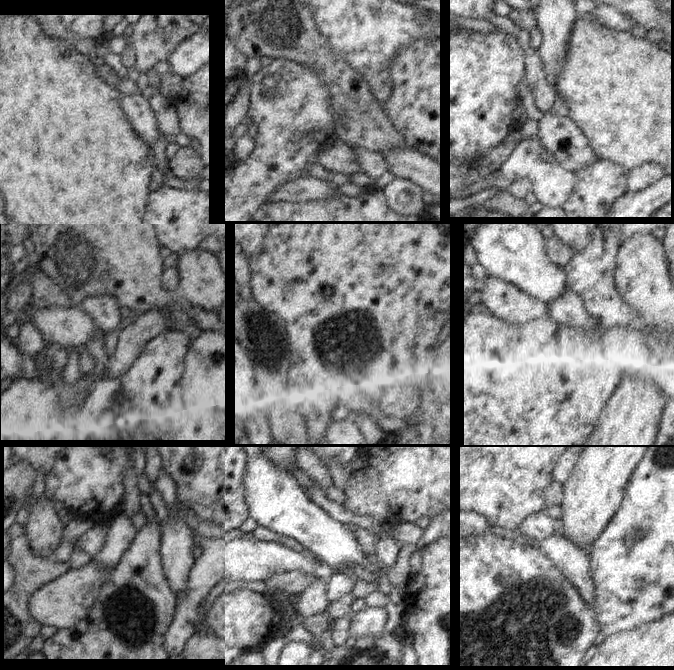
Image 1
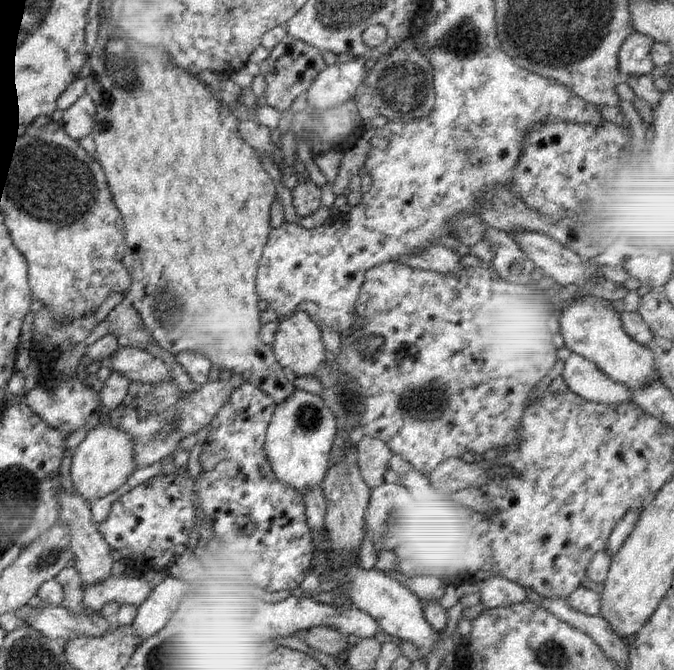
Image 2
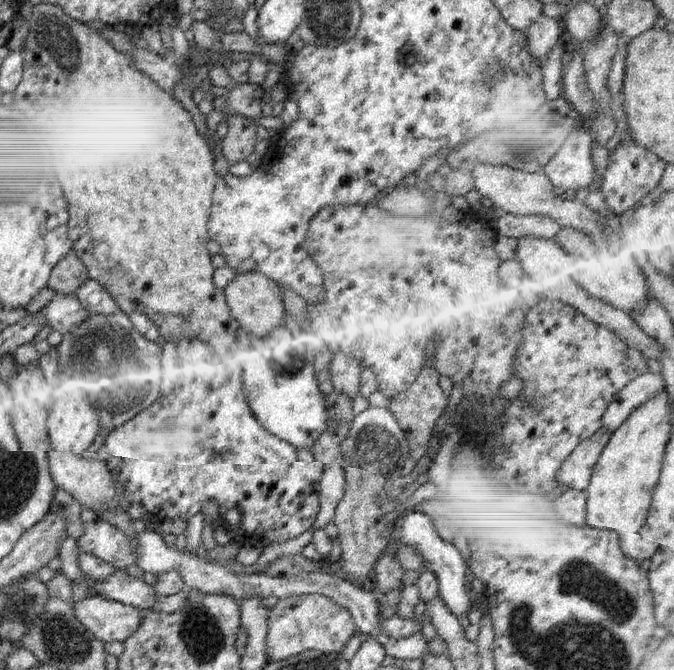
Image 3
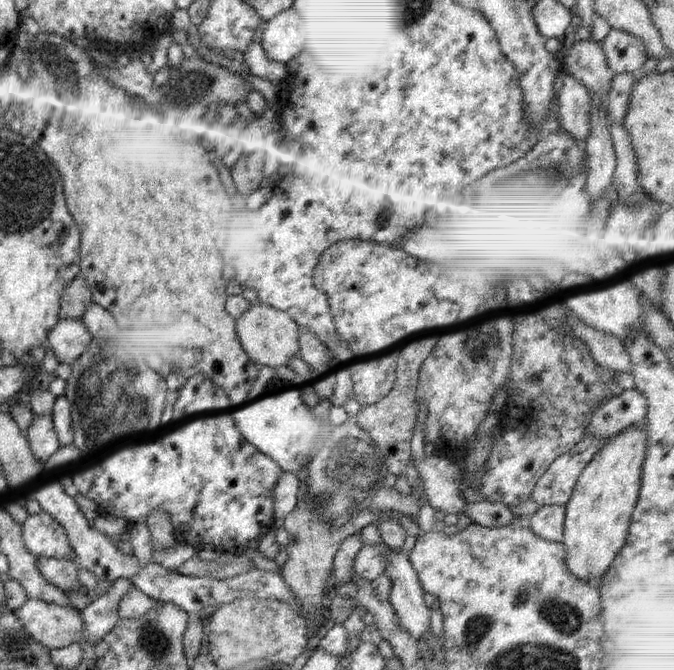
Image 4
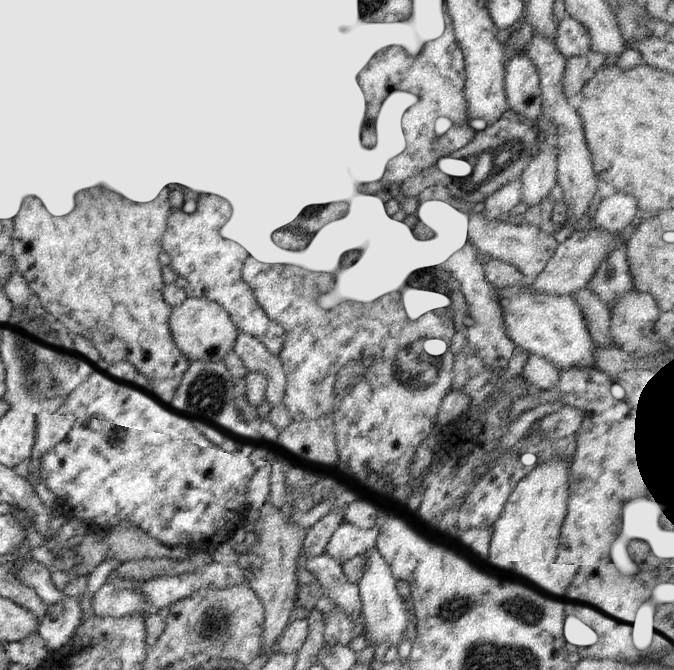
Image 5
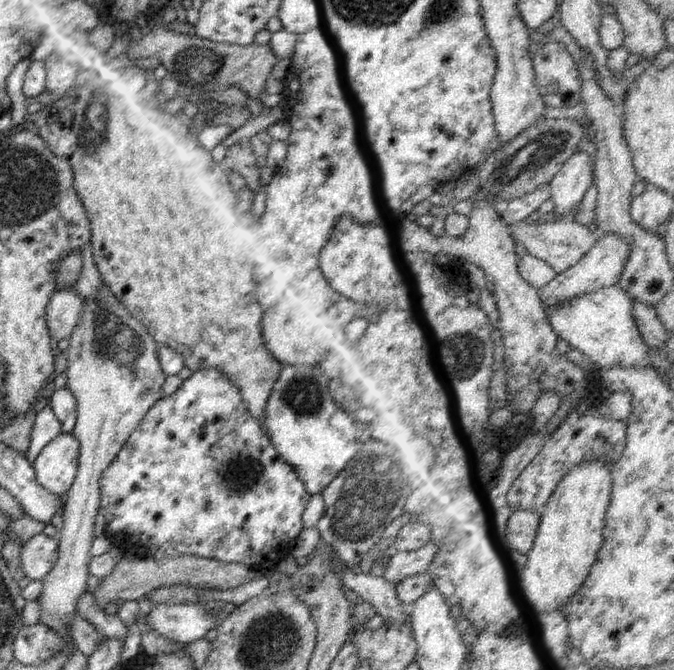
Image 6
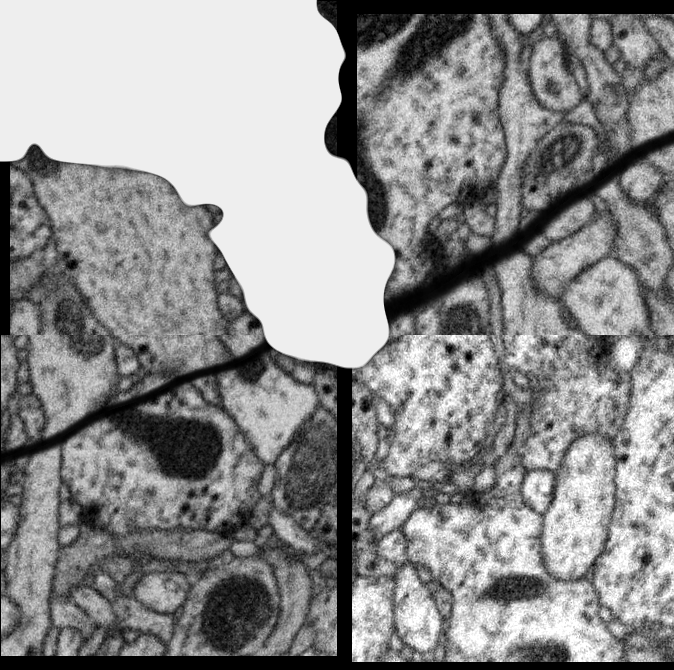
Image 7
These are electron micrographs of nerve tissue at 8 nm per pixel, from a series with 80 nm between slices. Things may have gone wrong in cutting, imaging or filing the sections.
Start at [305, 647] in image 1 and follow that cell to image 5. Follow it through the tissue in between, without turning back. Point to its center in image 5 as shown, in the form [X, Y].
[280, 667]

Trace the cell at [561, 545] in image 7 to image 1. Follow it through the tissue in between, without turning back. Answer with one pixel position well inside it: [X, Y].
[628, 427]

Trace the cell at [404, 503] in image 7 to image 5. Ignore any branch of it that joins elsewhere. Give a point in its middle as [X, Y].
[347, 541]

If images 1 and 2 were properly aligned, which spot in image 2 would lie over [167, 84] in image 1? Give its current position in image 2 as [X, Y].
[295, 118]

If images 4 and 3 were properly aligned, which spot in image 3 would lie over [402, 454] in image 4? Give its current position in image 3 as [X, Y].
[423, 441]

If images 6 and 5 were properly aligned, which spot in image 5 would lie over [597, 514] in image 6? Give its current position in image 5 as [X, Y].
[550, 526]

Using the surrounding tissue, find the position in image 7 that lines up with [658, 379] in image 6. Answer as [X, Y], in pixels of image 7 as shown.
[654, 335]

